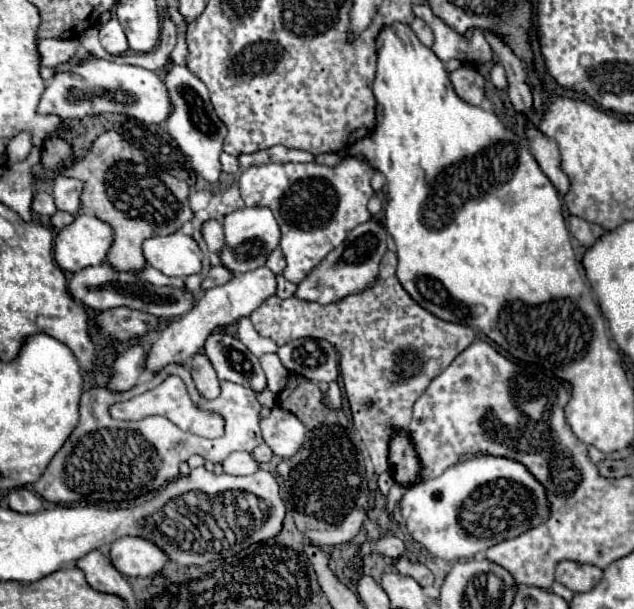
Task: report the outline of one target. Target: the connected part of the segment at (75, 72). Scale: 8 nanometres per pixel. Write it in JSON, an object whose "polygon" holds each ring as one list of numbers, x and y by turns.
{"polygon":[[87,55,79,65,71,61,67,71,57,73,39,103,39,113,55,113,63,119,83,119,95,113,125,113,155,125,161,125,171,111,169,91,159,73,135,65,115,65,113,61,95,59,93,55]]}

